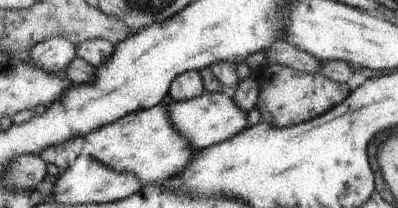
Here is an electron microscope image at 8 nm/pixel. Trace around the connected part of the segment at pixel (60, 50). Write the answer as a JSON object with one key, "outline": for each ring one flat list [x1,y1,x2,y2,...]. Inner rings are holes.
{"outline":[[62,37,49,38,29,50,31,62,49,73,65,70,76,56,77,45]]}

